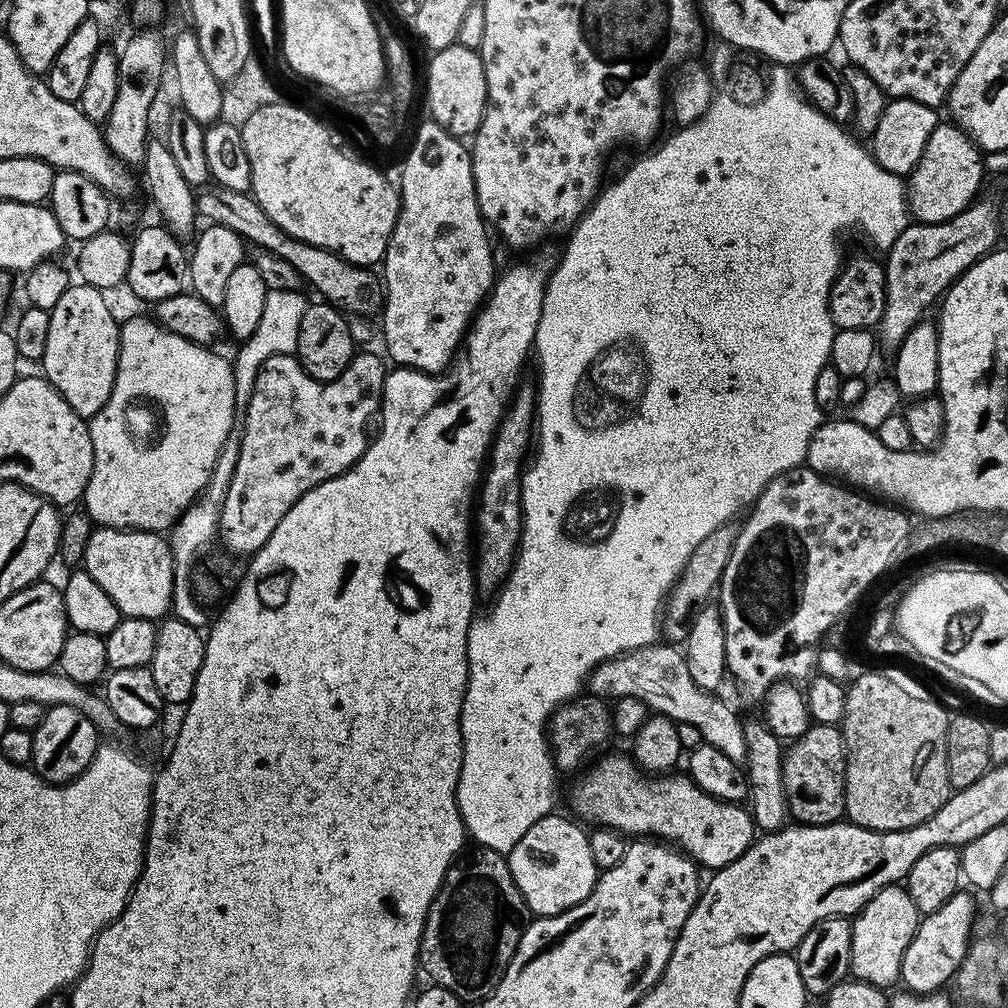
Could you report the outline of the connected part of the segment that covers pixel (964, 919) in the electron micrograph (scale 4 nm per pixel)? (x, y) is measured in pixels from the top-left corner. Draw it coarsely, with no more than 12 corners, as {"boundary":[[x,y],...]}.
{"boundary":[[961,890],[923,917],[902,958],[909,992],[941,991],[968,951]]}

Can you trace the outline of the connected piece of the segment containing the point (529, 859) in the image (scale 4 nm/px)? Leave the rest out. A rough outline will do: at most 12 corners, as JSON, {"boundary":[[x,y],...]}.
{"boundary":[[543,816],[506,856],[527,911],[557,916],[598,875],[588,832]]}

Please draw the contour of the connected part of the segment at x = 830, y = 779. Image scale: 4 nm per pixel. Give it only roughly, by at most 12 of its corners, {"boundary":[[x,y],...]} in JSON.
{"boundary":[[813,723],[787,745],[782,786],[793,821],[844,810],[844,734]]}

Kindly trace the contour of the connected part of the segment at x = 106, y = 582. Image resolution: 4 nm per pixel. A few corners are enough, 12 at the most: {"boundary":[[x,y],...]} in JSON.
{"boundary":[[93,527],[82,568],[121,617],[169,615],[161,533]]}

